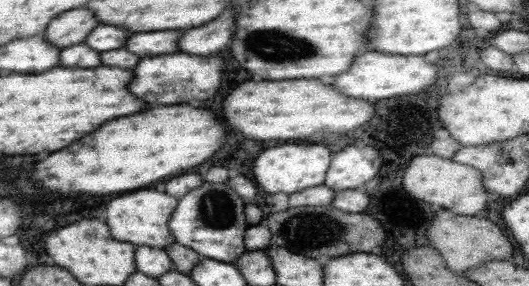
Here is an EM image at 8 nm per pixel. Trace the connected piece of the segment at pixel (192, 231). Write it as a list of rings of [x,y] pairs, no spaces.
[[[205,182],[203,186],[191,190],[179,200],[179,210],[171,214],[171,234],[175,243],[185,245],[203,257],[219,262],[233,263],[247,252],[245,247],[246,230],[249,228],[246,218],[246,203],[237,192],[227,184]]]

